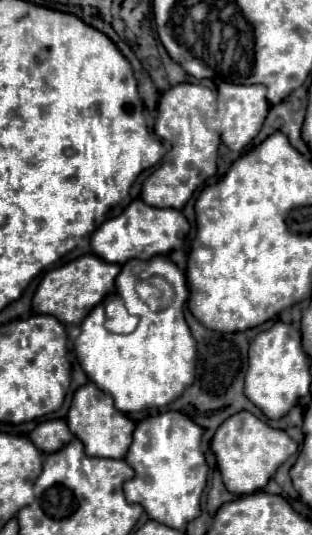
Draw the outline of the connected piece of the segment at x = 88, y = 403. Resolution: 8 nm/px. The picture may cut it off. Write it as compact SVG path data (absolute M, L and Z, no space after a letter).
M85 383L81 385L75 395L73 395L73 403L69 407L67 413L67 425L71 429L71 433L75 433L83 445L85 445L85 453L91 457L111 457L111 459L123 459L129 445L131 445L131 435L135 429L135 423L119 413L113 405L113 399L103 393L95 383Z

